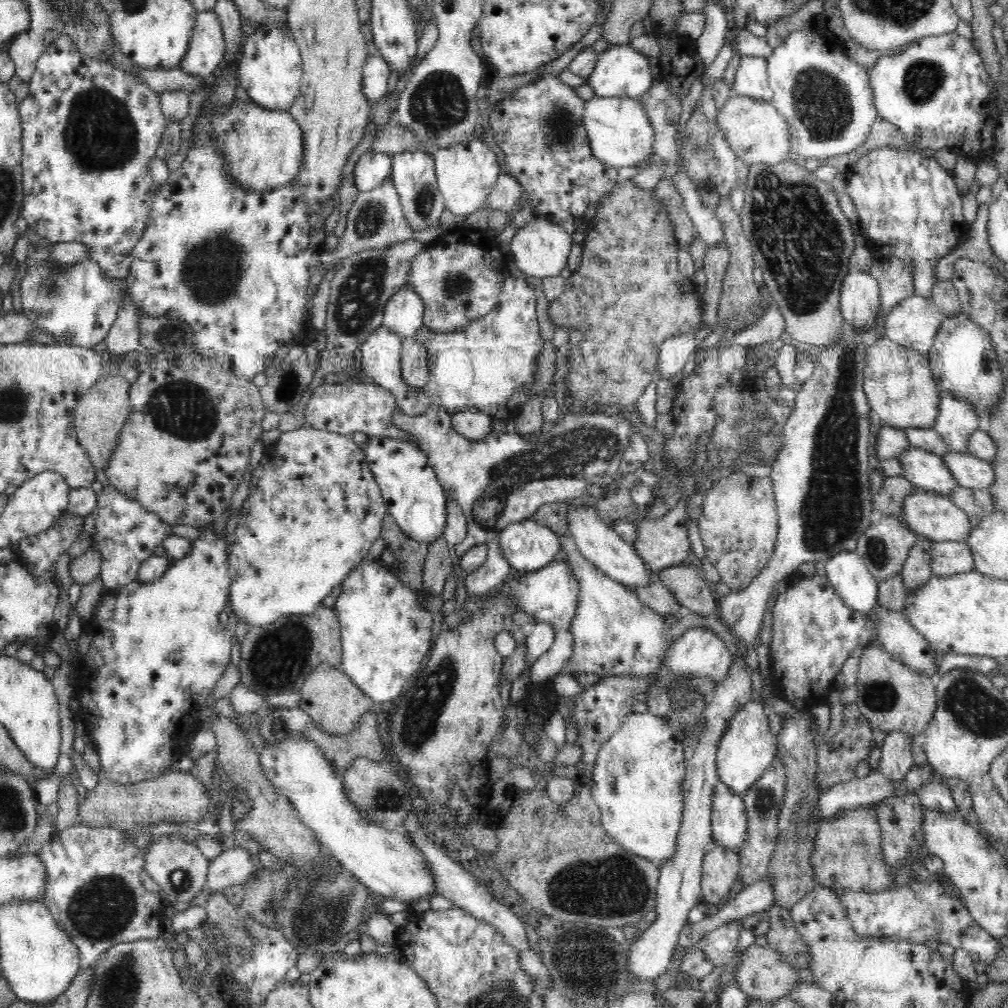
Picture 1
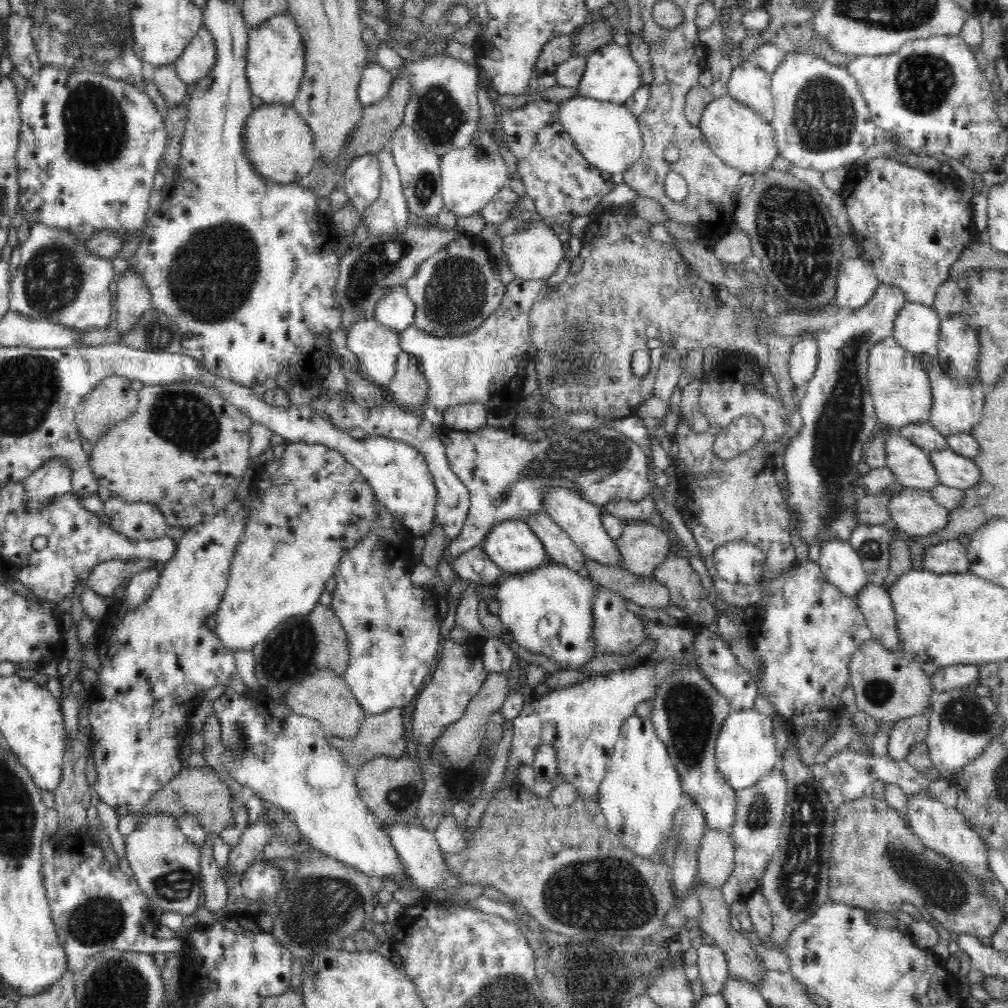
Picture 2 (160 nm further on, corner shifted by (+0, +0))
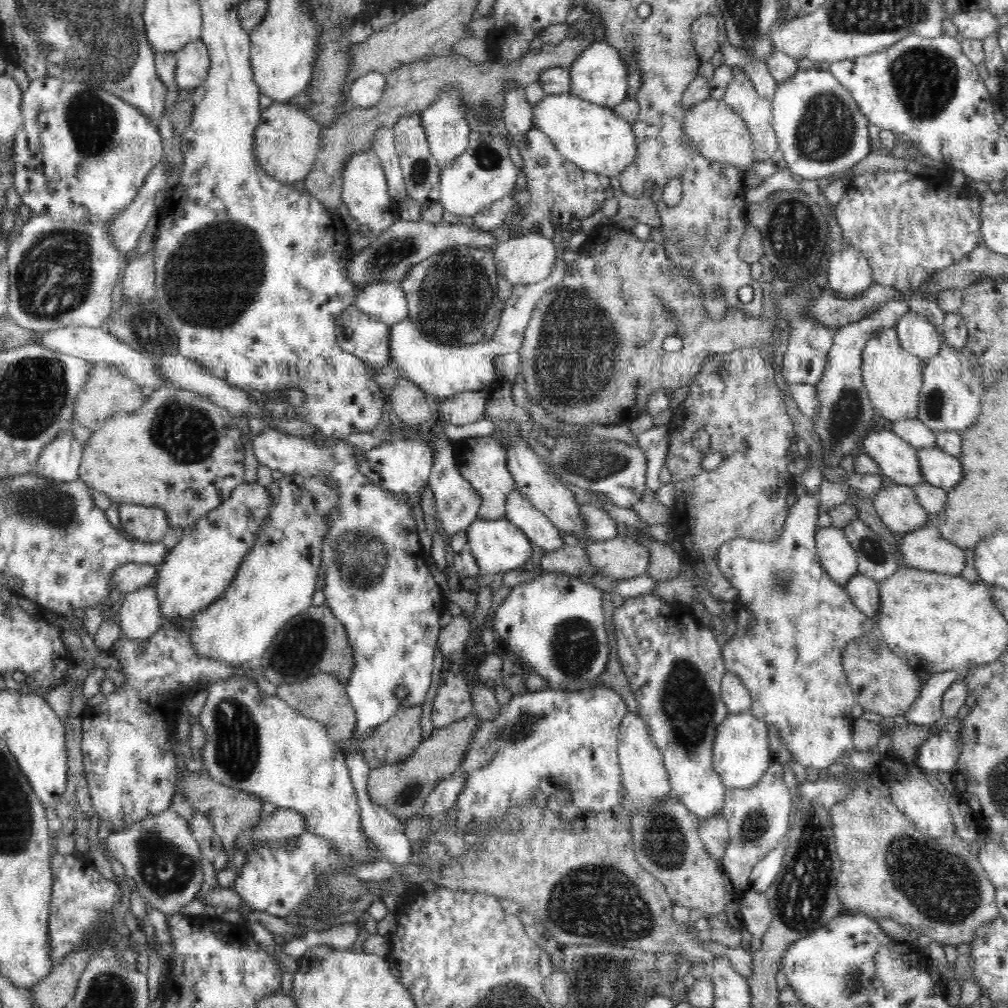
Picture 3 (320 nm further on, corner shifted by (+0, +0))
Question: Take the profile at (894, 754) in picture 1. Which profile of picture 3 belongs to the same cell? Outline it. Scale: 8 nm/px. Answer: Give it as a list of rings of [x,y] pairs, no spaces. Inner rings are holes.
[[[958,671],[931,673],[918,698],[905,712],[906,722],[927,727],[934,725],[943,716],[941,706],[944,692],[962,676]]]

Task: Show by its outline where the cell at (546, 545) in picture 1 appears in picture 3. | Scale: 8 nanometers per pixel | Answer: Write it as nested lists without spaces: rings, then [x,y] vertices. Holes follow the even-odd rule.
[[[506,518],[476,520],[465,532],[465,536],[468,537],[466,548],[478,562],[479,578],[482,579],[482,582],[486,575],[521,570],[533,553],[532,545],[530,545],[530,540],[526,537],[526,534]]]

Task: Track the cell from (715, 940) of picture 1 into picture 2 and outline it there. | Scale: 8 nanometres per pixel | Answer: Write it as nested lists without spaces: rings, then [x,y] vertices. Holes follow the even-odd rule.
[[[702,944],[697,948],[697,966],[705,997],[718,994],[729,976],[725,954],[717,944]]]

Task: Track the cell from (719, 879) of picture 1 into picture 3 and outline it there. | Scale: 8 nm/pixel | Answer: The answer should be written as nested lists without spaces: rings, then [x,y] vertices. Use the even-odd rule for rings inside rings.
[[[722,813],[699,819],[698,834],[708,854],[719,860],[725,853],[729,839],[729,824]]]

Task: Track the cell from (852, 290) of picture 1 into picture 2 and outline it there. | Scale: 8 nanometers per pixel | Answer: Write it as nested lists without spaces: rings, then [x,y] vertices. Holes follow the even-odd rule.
[[[863,256],[844,257],[839,262],[836,287],[834,304],[856,310],[875,296],[879,280]]]

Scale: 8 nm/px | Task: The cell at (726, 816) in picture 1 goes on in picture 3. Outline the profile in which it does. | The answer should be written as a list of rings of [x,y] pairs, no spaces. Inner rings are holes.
[[[645,593],[644,595],[635,597],[625,597],[622,606],[618,607],[613,612],[612,626],[614,627],[614,638],[616,639],[616,654],[618,654],[618,658],[620,659],[622,672],[626,675],[626,678],[630,683],[630,690],[632,690],[632,694],[634,694],[638,706],[640,706],[637,714],[646,721],[652,742],[654,742],[654,744],[656,744],[656,746],[663,752],[663,763],[666,767],[666,773],[668,773],[672,795],[685,807],[688,807],[688,810],[697,814],[699,818],[703,819],[712,816],[713,814],[720,813],[723,807],[726,788],[713,768],[713,746],[717,728],[720,726],[720,723],[727,718],[729,710],[721,698],[720,684],[722,678],[724,678],[724,674],[726,674],[727,668],[725,667],[725,662],[721,653],[722,649],[720,649],[720,644],[718,644],[718,640],[716,640],[717,636],[714,636],[712,633],[713,630],[710,627],[702,628],[699,626],[696,620],[690,618],[690,614],[682,605],[666,602],[662,597],[654,593]]]

